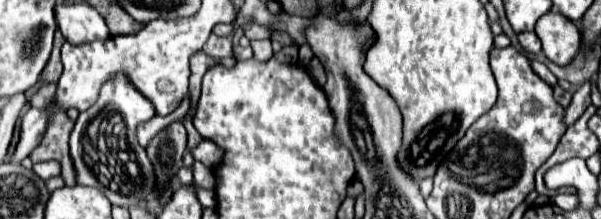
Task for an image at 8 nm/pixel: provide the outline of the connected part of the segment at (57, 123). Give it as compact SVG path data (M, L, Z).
M58 110L58 114L54 112L40 146L30 154L32 162L58 160L62 164L62 178L66 186L76 186L76 170L74 162L70 160L70 148L68 148L68 136L72 128L74 122L66 116L66 112L62 110Z

